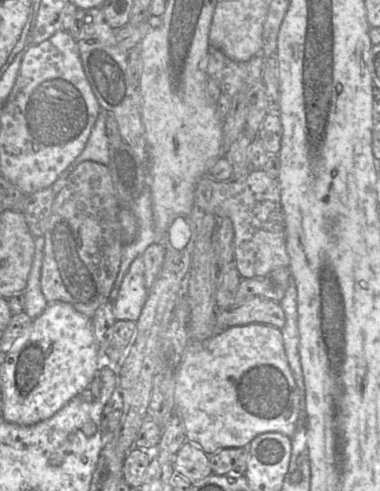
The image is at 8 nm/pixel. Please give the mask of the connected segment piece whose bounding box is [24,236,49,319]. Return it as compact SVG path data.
M44 236L35 238L35 253L32 268L24 290L24 312L31 318L39 317L48 306L48 302L41 289L41 270L44 256Z

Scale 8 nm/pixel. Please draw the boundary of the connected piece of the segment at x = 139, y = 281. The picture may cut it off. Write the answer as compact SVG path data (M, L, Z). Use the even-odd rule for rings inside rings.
M142 256L130 265L113 302L113 314L118 320L137 322L147 300L148 289L145 284L145 265Z

